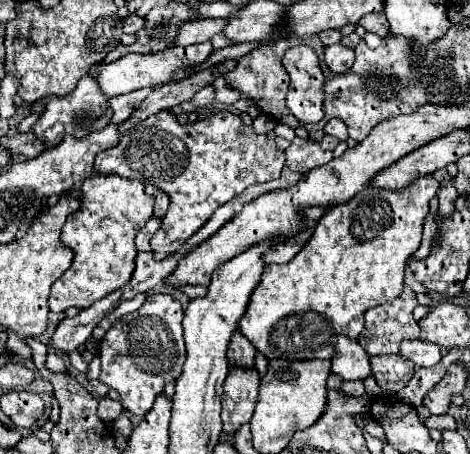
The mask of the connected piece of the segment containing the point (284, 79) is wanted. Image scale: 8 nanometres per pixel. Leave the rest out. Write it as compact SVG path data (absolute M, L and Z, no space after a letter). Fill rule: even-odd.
M281 38L281 40L277 40L269 46L261 46L261 48L253 50L249 56L243 56L237 62L237 68L233 72L225 74L225 80L229 84L233 84L237 90L241 90L243 94L247 94L251 100L255 100L255 104L261 112L273 116L277 122L281 120L283 124L287 124L291 128L297 128L299 124L285 104L285 94L287 94L287 88L289 88L289 75L287 70L283 68L281 60L283 60L285 50L291 48L291 46L297 46L297 44L303 44L303 38Z

